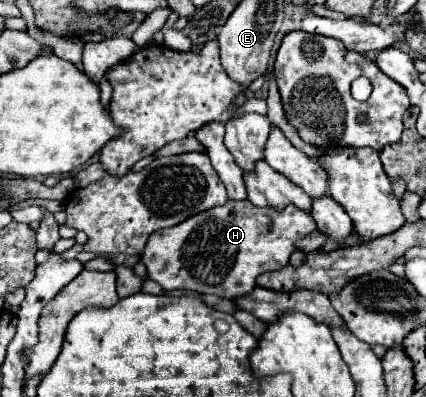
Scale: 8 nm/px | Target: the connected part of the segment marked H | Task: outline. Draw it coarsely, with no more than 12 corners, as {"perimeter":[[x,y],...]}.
{"perimeter":[[227,200],[153,232],[163,290],[237,298],[315,230],[289,204]]}

